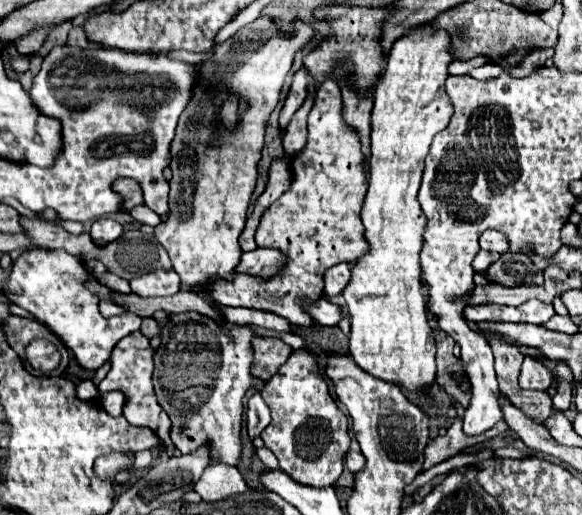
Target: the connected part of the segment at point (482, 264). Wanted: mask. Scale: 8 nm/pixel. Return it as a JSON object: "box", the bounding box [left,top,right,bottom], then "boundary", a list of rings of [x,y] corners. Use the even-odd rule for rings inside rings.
{"box":[472,250,500,282],"boundary":[[[480,250],[480,252],[476,254],[472,266],[474,266],[474,270],[476,270],[480,276],[484,276],[488,282],[496,282],[492,276],[488,276],[488,268],[490,268],[490,264],[494,264],[498,258],[500,258],[500,254],[492,254],[492,252]]]}

